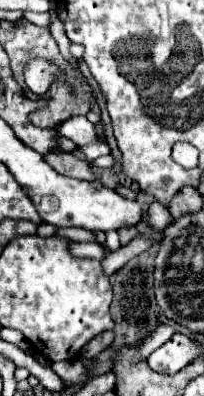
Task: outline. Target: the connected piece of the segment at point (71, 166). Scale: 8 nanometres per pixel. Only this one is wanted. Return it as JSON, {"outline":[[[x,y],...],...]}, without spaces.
{"outline":[[[51,151],[51,153],[43,155],[43,157],[61,175],[67,175],[67,177],[73,177],[73,179],[81,179],[81,181],[93,181],[93,173],[89,169],[89,163],[77,159],[71,153]]]}

